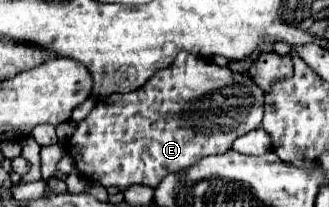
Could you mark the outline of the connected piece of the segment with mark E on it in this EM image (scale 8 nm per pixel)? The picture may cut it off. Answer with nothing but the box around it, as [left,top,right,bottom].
[68,51,264,191]

